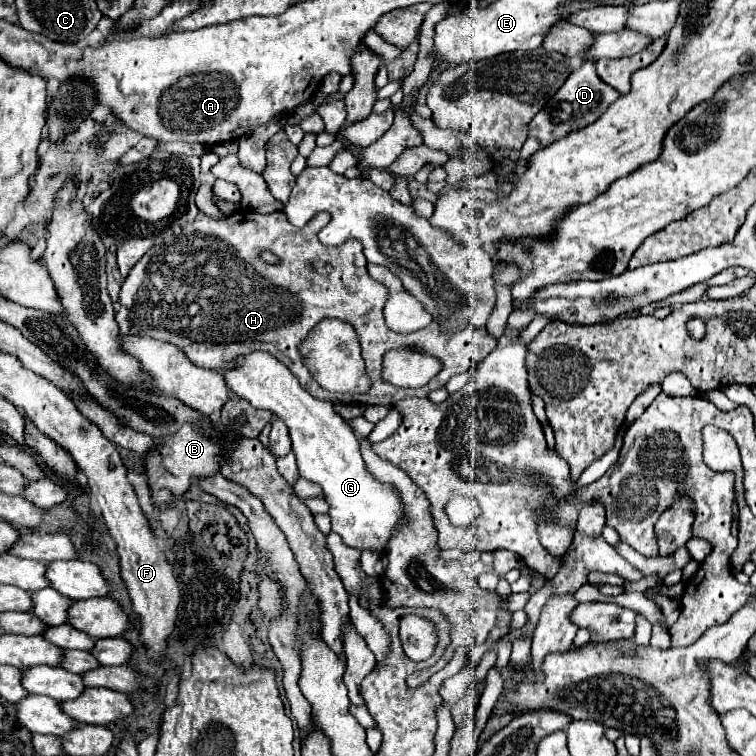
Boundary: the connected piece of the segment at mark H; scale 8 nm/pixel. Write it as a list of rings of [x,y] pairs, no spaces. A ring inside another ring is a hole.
[[[246,209],[218,221],[198,217],[188,223],[174,241],[154,245],[130,269],[118,297],[120,311],[116,313],[116,323],[120,335],[144,335],[168,341],[194,365],[204,369],[224,369],[236,355],[262,349],[290,367],[300,385],[316,399],[386,407],[396,405],[396,401],[406,397],[428,397],[430,391],[444,387],[452,375],[468,371],[496,347],[496,341],[484,327],[466,327],[452,335],[442,335],[436,323],[408,335],[390,331],[382,313],[388,291],[382,283],[370,277],[362,243],[350,239],[336,249],[322,245],[318,241],[318,231],[326,223],[328,213],[318,213],[298,229],[290,225],[282,211],[260,215]],[[262,249],[278,255],[280,265],[266,265],[260,261],[258,251]],[[312,261],[332,267],[332,271],[322,277],[324,281],[320,285],[314,285],[314,279],[318,277],[312,269]],[[322,317],[350,321],[350,325],[358,329],[366,375],[372,381],[368,393],[330,393],[322,389],[314,377],[310,377],[306,365],[302,365],[298,345],[308,337],[310,329],[322,321]],[[386,349],[426,351],[442,361],[442,369],[422,389],[394,389],[394,385],[382,381],[382,353],[386,353]]]

